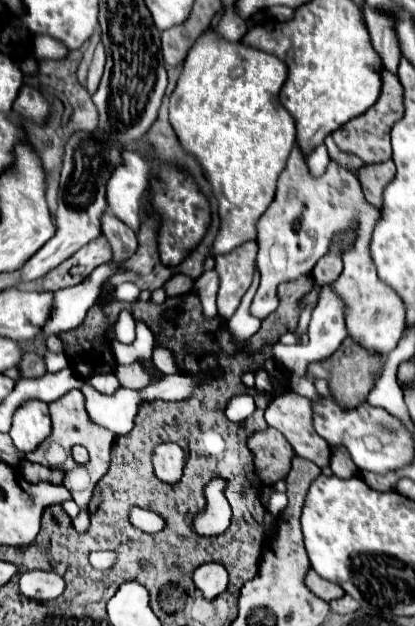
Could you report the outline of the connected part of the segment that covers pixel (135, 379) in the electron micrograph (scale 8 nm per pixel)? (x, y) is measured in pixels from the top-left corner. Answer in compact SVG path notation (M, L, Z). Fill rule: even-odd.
M138 363L118 365L115 374L121 386L130 389L141 389L141 387L145 387L151 381L149 373Z

